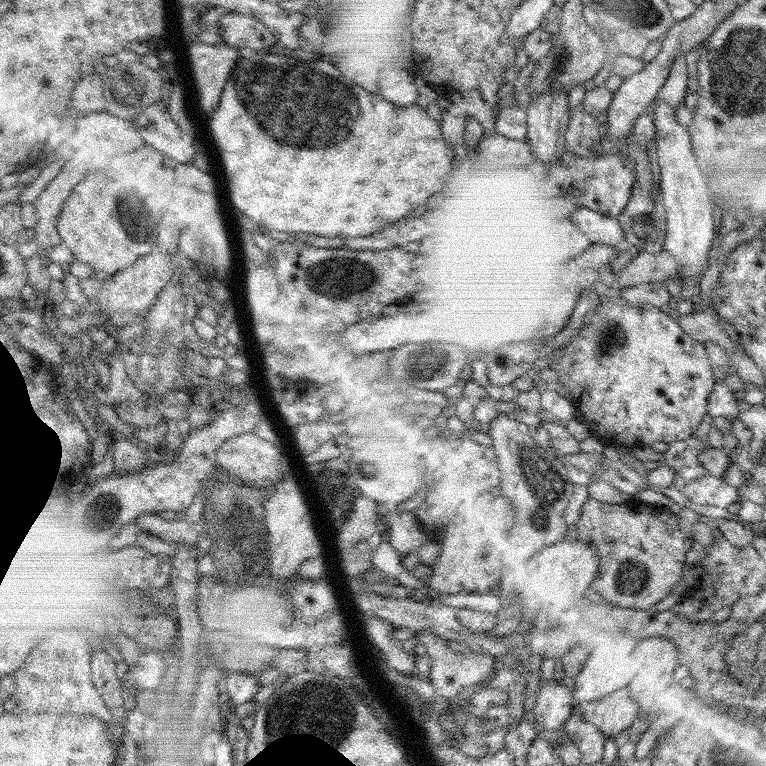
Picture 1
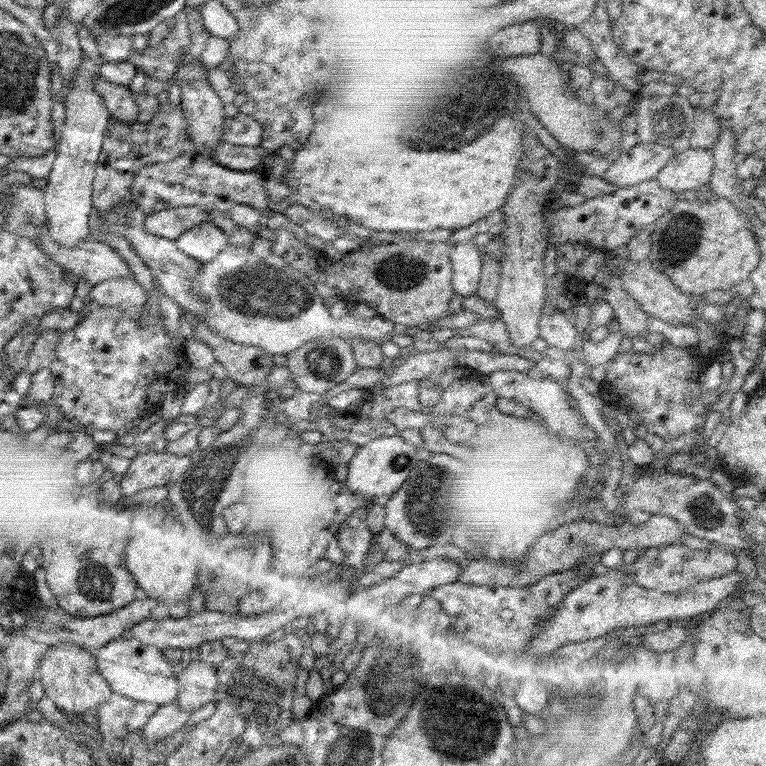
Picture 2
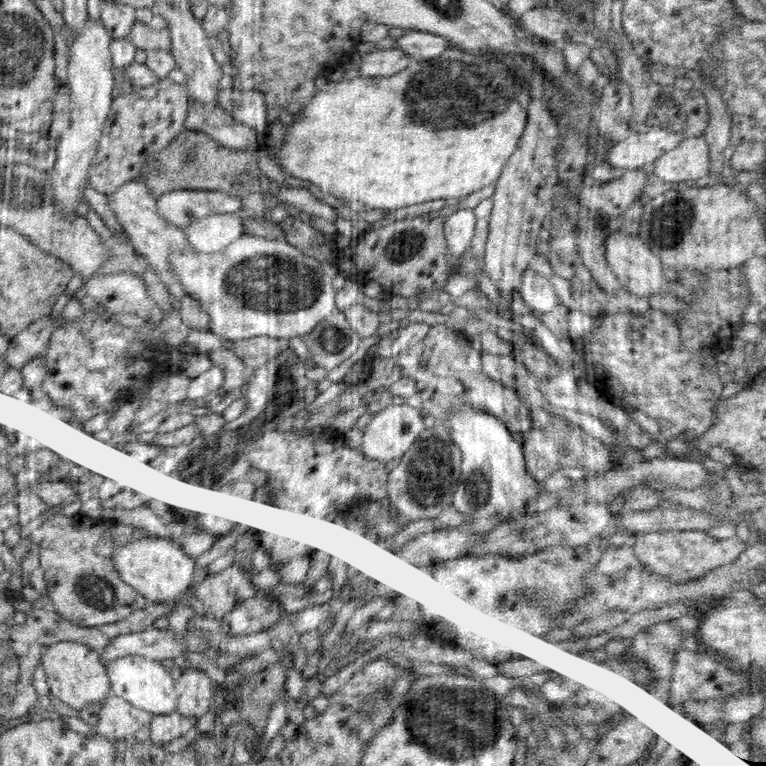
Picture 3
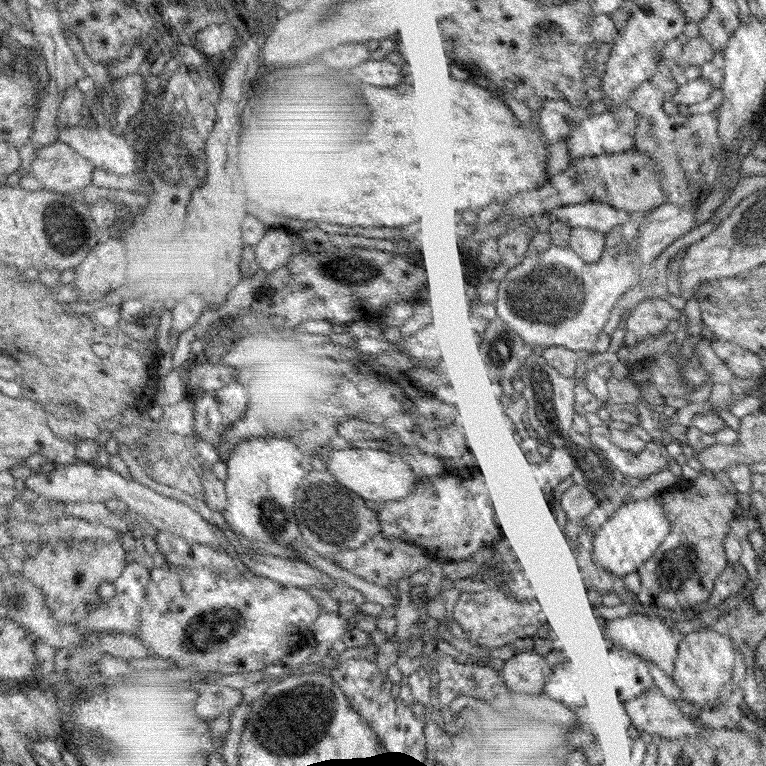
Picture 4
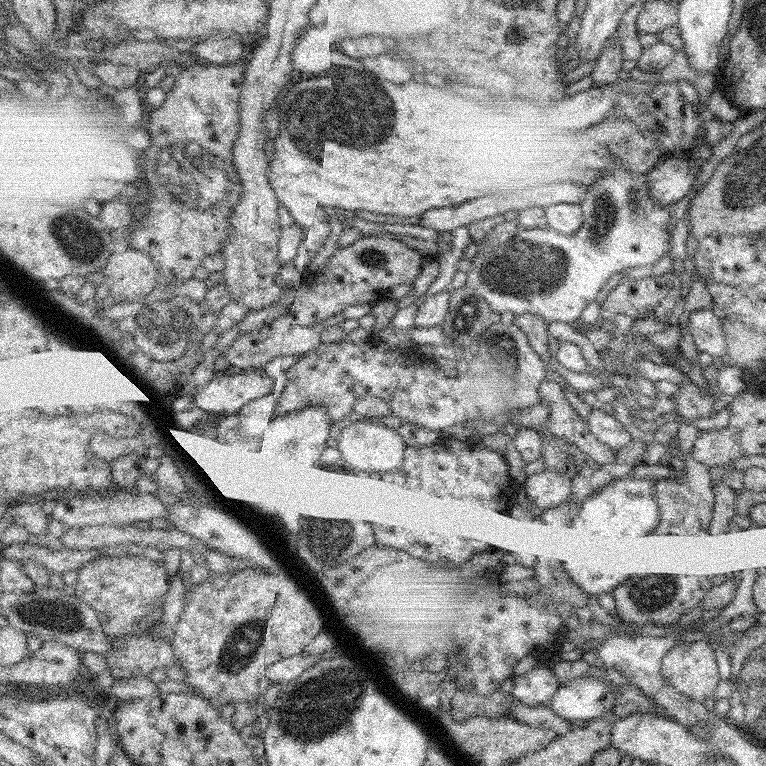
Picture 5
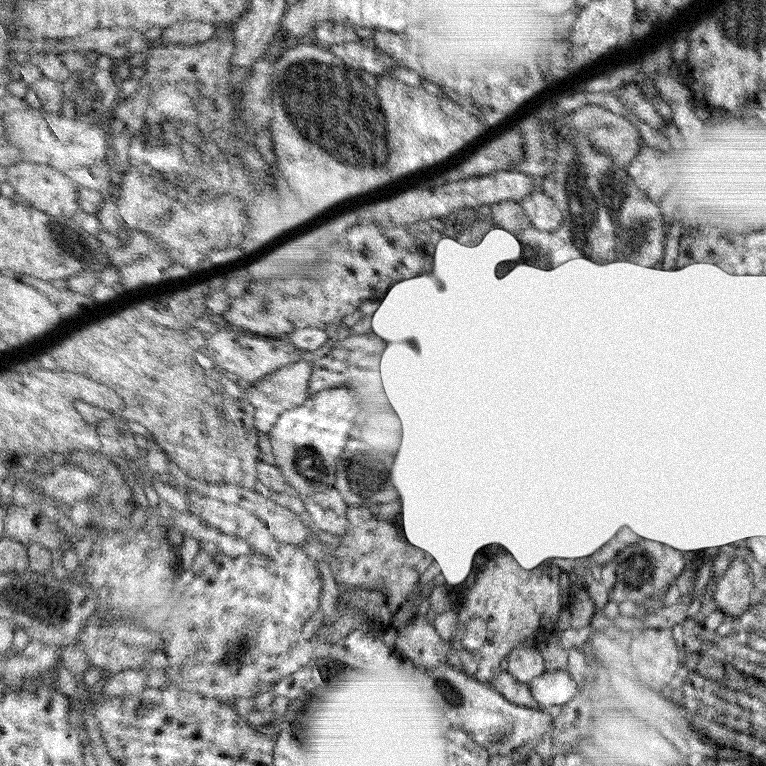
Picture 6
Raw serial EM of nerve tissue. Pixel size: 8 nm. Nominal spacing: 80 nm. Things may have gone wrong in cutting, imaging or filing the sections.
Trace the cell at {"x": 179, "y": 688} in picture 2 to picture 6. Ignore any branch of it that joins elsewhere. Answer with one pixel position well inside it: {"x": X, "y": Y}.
{"x": 526, "y": 665}

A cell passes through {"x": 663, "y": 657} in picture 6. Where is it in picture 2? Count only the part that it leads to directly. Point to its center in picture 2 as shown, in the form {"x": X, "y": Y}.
{"x": 68, "y": 674}

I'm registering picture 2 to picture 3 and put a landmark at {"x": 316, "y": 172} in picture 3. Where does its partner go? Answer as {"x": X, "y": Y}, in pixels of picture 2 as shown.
{"x": 306, "y": 192}

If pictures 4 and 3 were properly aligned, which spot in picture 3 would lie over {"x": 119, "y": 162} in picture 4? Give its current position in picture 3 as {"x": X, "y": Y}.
{"x": 634, "y": 154}

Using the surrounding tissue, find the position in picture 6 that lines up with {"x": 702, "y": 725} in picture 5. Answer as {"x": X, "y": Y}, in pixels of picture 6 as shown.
{"x": 656, "y": 719}

